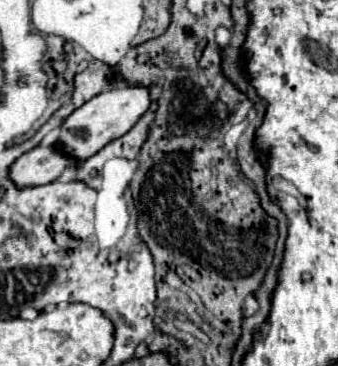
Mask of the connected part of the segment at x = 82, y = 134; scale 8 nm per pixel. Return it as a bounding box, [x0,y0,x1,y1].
[56,84,152,160]

